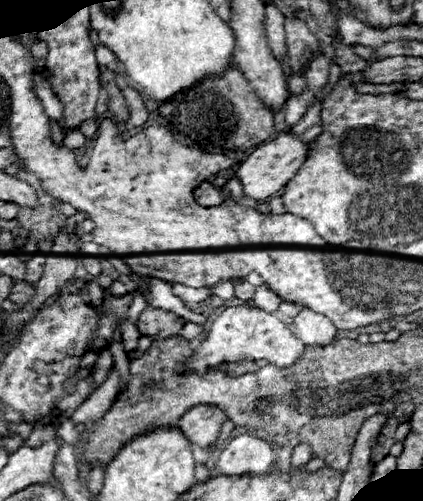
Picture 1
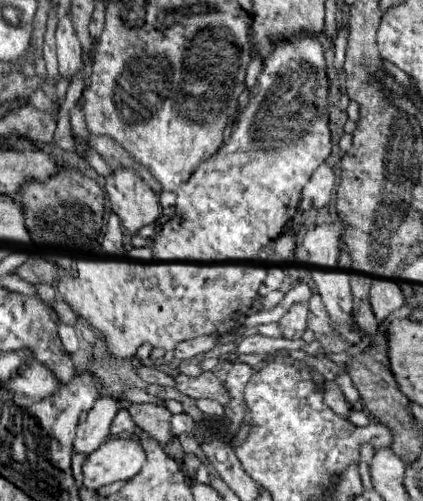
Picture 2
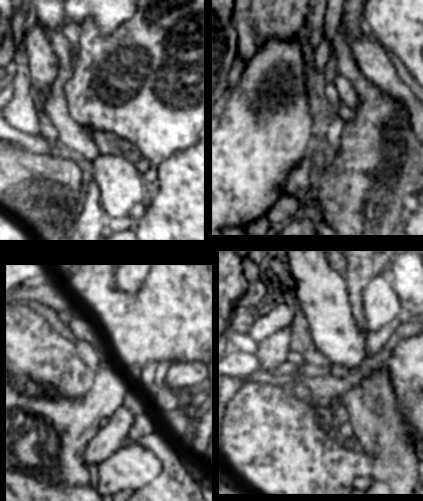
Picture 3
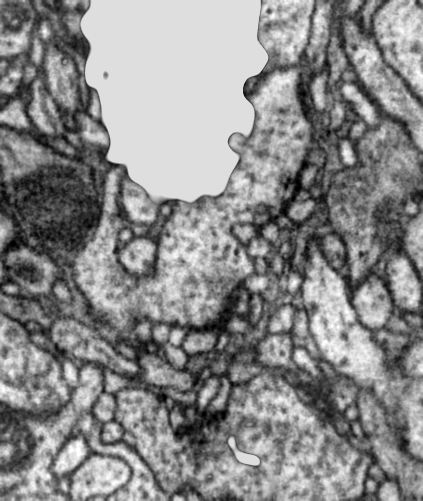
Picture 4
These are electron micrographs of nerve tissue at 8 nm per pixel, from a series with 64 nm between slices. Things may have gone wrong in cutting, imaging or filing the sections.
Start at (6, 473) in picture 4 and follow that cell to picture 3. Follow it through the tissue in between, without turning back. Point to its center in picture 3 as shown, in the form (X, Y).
(22, 478)

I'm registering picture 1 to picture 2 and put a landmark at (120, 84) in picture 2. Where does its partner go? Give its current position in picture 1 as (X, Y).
(365, 129)

